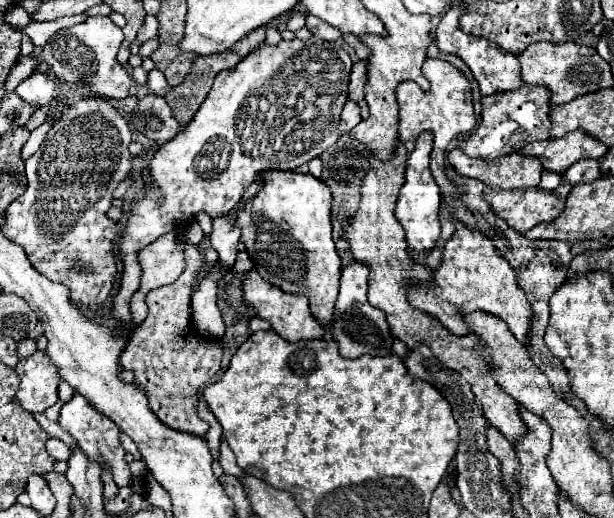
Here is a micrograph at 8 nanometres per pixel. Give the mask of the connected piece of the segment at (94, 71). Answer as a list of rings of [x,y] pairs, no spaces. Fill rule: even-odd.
[[[92,16],[86,18],[82,24],[62,28],[56,34],[52,34],[50,40],[44,44],[40,58],[60,82],[66,82],[70,86],[88,84],[92,92],[100,96],[122,100],[128,96],[132,78],[116,60],[120,44],[122,44],[122,30],[108,16]]]

